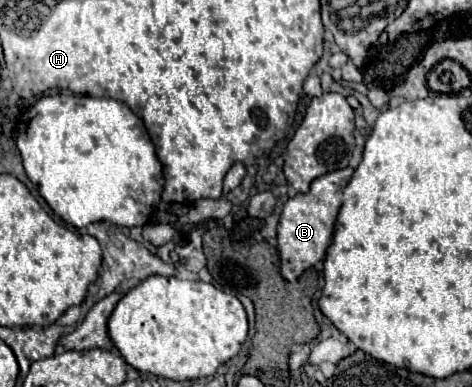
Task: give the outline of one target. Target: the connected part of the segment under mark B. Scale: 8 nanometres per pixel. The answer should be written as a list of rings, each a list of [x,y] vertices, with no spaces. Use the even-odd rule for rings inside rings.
[[[352,168],[336,170],[320,176],[310,184],[306,194],[296,194],[284,204],[278,222],[278,252],[280,252],[280,272],[286,280],[296,280],[306,268],[320,262],[332,240],[336,214],[342,204],[342,190],[352,178]]]

